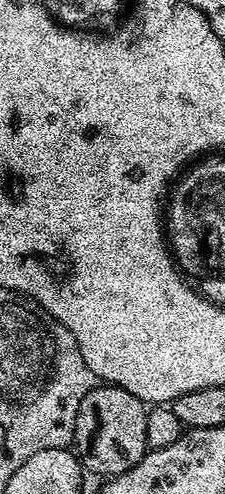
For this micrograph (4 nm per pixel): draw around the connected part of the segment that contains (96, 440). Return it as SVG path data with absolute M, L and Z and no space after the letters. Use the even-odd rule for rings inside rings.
M98 385L83 397L75 417L73 443L81 466L93 475L112 477L127 473L145 455L147 450L147 404L135 393L112 385Z

